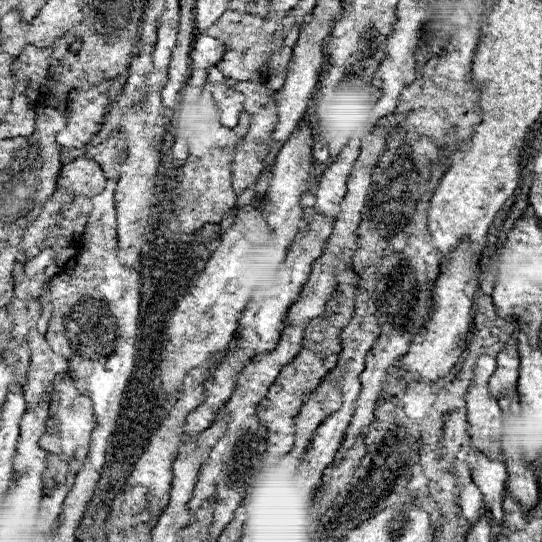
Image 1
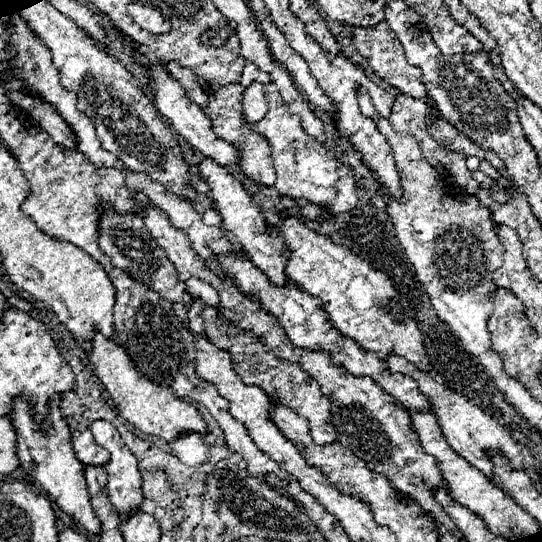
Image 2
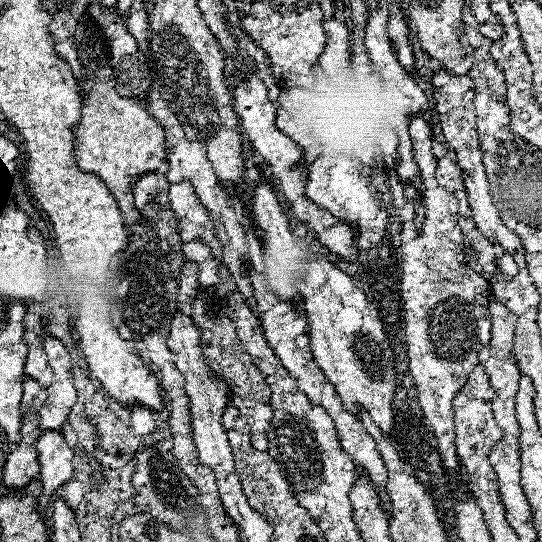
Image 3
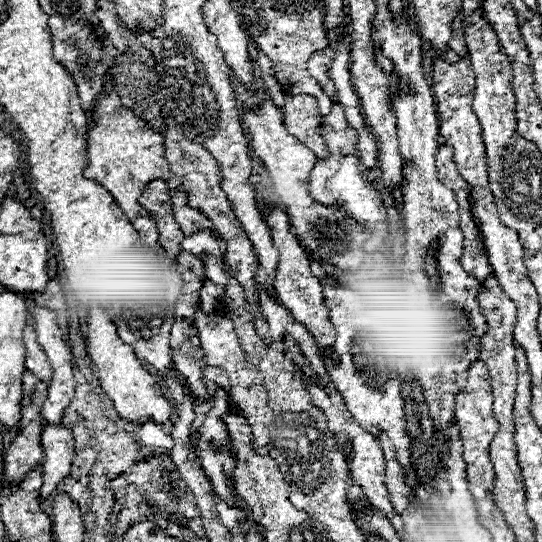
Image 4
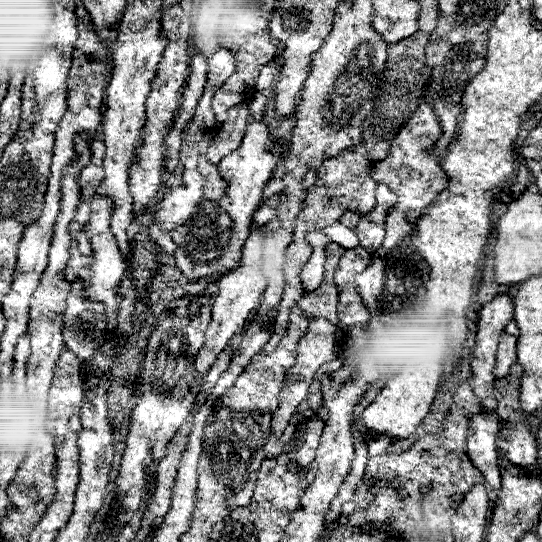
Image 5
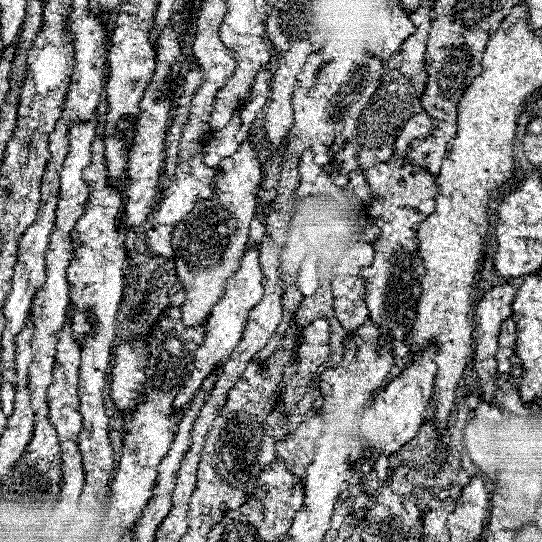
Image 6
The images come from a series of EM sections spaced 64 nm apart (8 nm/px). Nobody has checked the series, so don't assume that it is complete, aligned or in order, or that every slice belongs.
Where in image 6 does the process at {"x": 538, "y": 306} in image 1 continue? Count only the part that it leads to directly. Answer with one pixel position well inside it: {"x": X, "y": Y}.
{"x": 533, "y": 226}

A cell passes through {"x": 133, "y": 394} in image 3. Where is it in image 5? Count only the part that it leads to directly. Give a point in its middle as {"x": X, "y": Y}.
{"x": 404, "y": 403}

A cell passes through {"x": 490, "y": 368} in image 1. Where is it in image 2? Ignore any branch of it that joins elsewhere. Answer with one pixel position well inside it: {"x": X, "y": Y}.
{"x": 124, "y": 483}

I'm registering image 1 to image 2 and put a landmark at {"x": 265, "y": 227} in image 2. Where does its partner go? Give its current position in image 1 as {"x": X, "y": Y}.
{"x": 259, "y": 228}

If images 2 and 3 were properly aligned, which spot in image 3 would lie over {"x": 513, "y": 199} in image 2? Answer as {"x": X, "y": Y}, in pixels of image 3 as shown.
{"x": 523, "y": 293}

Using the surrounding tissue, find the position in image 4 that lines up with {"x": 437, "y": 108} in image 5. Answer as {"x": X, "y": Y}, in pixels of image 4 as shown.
{"x": 104, "y": 108}

